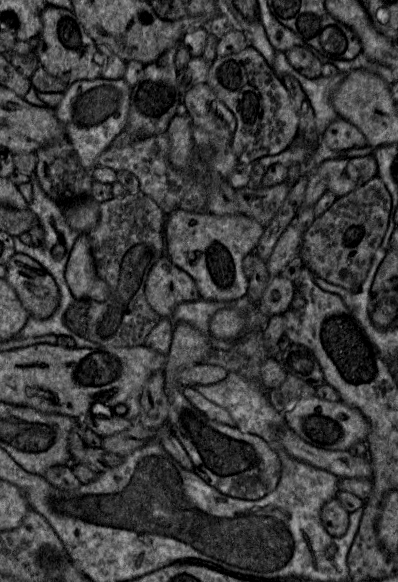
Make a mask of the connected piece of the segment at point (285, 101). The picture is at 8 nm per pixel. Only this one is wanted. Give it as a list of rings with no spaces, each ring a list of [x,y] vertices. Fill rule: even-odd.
[[[254,47],[217,58],[209,68],[208,86],[234,114],[236,130],[231,148],[239,163],[255,163],[260,158],[286,150],[299,133],[299,118],[289,92],[273,68]]]

